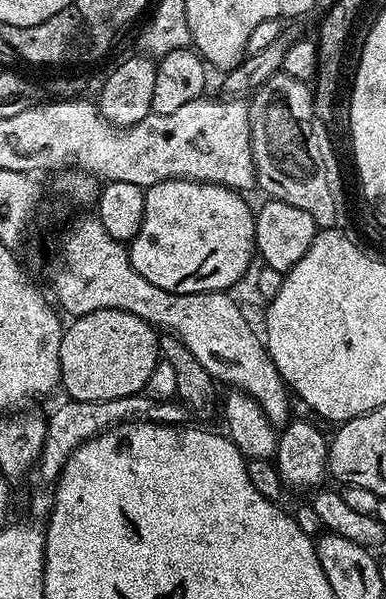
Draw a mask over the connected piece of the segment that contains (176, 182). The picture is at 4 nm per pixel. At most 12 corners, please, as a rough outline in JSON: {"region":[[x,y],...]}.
{"region":[[193,179],[145,188],[129,260],[167,293],[228,292],[254,208]]}

